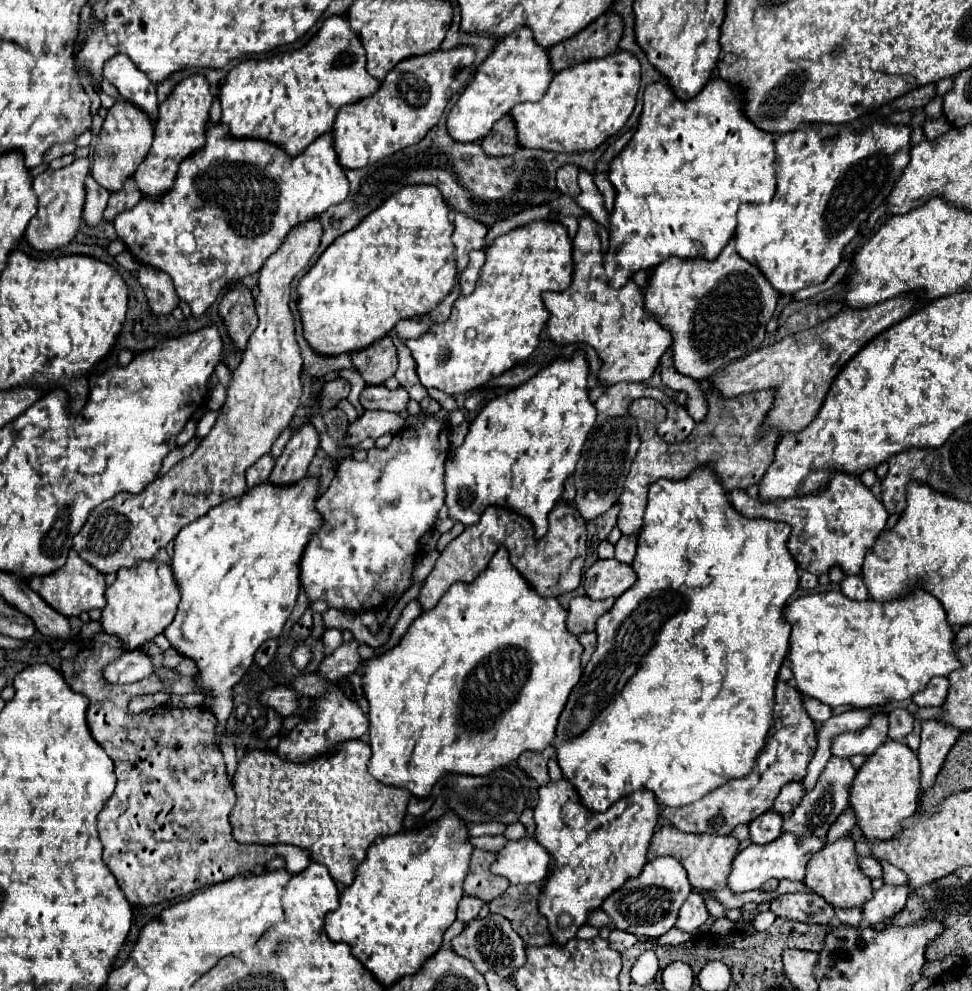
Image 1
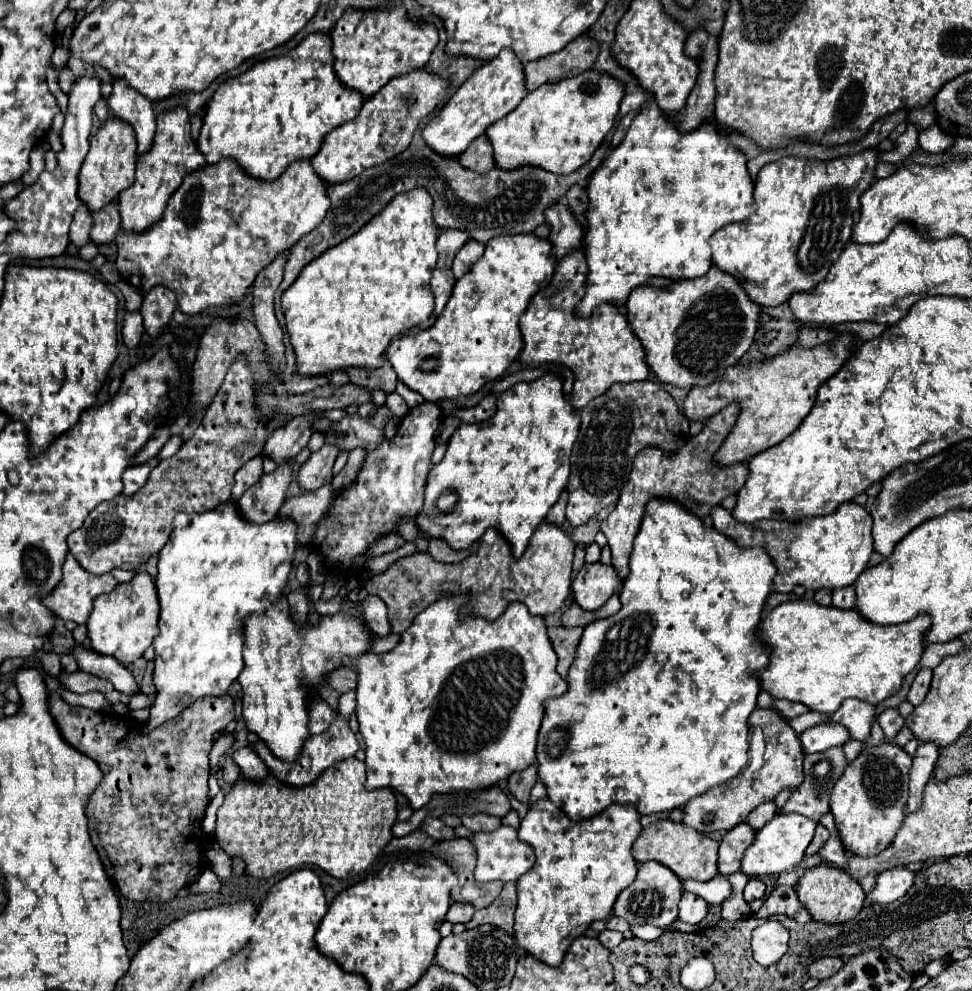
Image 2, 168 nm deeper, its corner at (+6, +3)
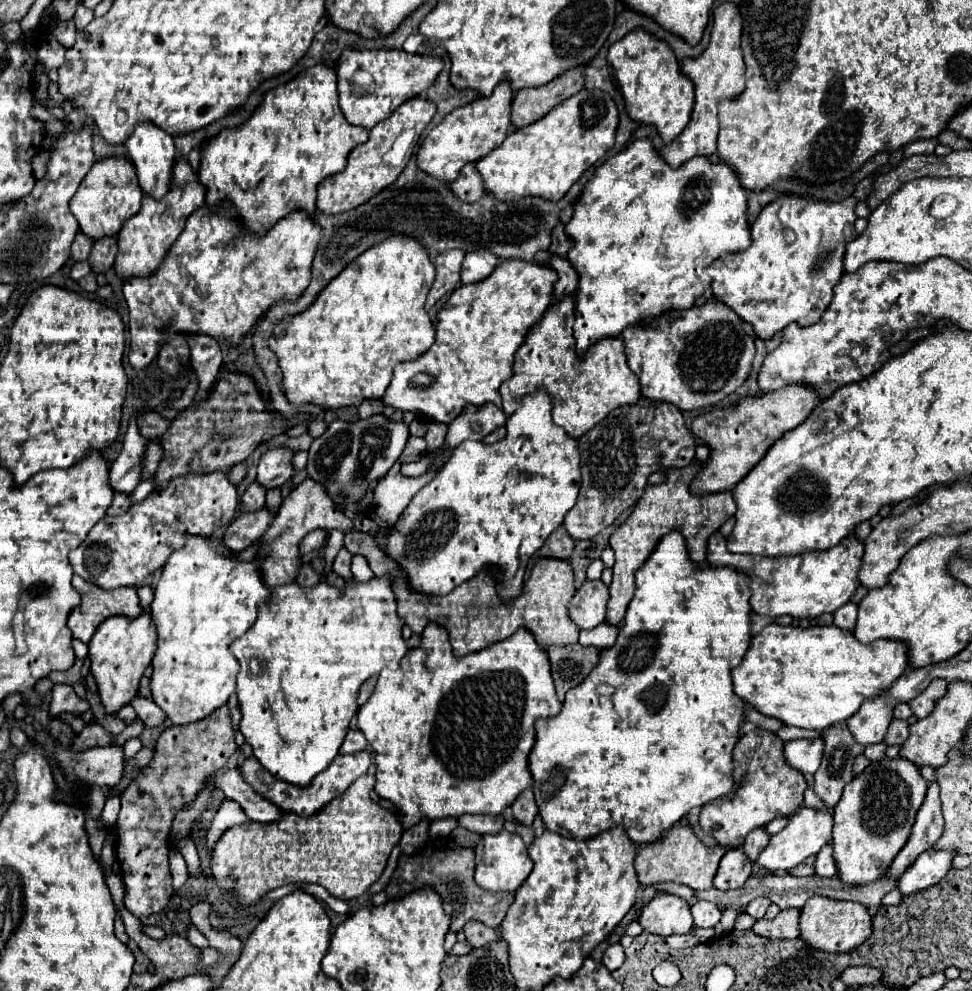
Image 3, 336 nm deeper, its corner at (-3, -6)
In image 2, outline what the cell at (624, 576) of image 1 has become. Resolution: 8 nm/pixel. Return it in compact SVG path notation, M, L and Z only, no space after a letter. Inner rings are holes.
M585 563L573 581L573 599L589 611L599 609L619 587L623 579L611 565Z

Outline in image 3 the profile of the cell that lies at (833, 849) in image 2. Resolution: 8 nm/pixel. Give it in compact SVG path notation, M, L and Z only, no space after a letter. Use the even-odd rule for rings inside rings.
M832 844L824 846L824 848L820 850L820 854L816 854L814 872L816 872L816 876L824 876L824 878L836 876L836 862L834 862L834 858L832 858Z

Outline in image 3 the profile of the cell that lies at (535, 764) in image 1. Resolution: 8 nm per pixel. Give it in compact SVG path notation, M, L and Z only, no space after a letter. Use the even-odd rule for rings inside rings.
M526 788L518 798L516 802L512 804L512 814L514 814L514 820L524 824L524 826L530 826L532 820L536 818L538 814L538 808L536 808L536 802L534 802L534 794L530 788Z

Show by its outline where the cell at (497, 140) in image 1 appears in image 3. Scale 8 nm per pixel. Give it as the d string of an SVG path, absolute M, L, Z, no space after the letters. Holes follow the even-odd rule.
M468 164L468 166L464 166L464 170L460 170L460 176L456 178L456 182L450 184L450 190L462 202L478 202L486 194L484 182L474 164Z

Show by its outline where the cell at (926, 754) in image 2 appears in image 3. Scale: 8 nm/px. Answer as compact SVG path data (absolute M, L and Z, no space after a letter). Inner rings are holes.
M930 784L926 800L924 800L922 808L916 814L916 822L912 826L912 834L910 834L906 846L900 850L900 854L890 864L886 876L898 882L898 878L904 874L904 870L908 870L908 866L924 850L932 848L932 842L936 842L936 838L940 838L942 830L944 830L944 818L942 818L942 810L940 810L938 784Z

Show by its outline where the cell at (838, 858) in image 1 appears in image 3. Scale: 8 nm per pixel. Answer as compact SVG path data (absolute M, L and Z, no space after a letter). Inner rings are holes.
M812 896L800 910L800 938L824 952L850 952L858 948L872 932L872 918L858 902L838 902L822 896Z

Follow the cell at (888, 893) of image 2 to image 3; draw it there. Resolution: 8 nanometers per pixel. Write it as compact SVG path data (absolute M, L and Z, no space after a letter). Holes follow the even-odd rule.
M926 850L922 852L916 862L904 872L898 882L898 890L902 894L914 894L926 890L940 882L952 868L954 854L952 850Z

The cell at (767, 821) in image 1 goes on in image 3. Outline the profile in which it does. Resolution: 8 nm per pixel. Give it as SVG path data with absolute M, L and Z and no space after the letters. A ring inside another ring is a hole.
M742 848L728 850L720 860L720 868L714 876L714 888L718 890L742 888L744 882L750 878L750 874L752 874L752 864L748 858L744 858Z

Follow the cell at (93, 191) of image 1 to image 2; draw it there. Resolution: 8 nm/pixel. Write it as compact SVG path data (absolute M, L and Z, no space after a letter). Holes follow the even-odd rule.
M85 203L79 205L79 209L75 211L75 217L73 217L73 223L71 223L71 229L69 229L69 239L77 245L77 247L83 247L89 243L89 231L91 231L91 211Z

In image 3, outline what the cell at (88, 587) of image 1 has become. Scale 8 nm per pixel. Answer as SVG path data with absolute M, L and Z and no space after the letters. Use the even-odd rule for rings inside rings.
M74 576L72 578L72 586L82 594L82 600L84 604L76 610L72 610L70 618L68 618L68 628L72 630L72 638L88 644L92 634L96 632L96 628L110 616L128 616L128 618L138 618L144 610L138 602L138 594L136 594L136 588L116 588L116 590L102 590L98 588L96 584L86 584L80 576Z

